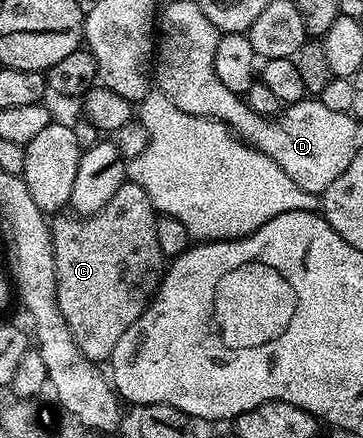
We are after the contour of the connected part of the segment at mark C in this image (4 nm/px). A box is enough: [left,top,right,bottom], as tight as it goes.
[51,182,167,362]

